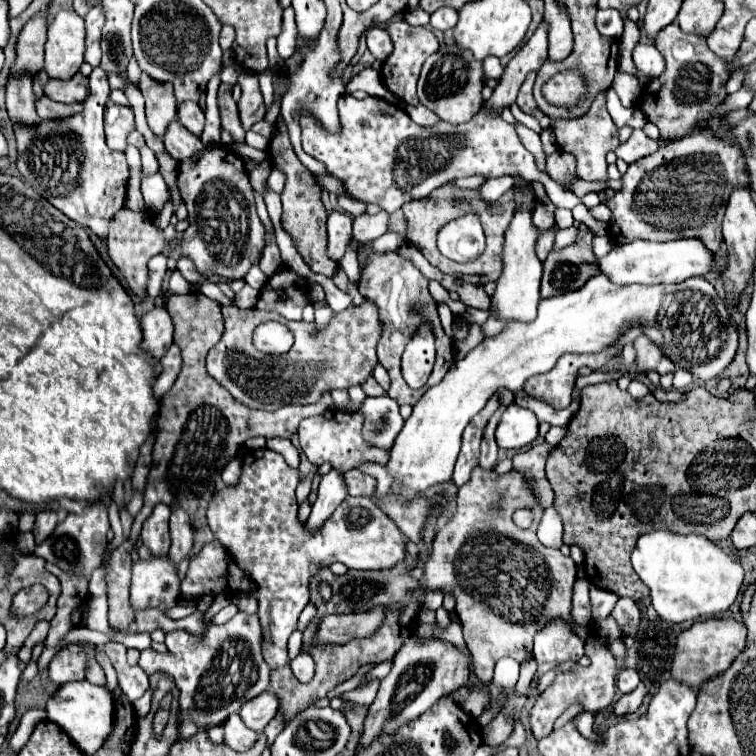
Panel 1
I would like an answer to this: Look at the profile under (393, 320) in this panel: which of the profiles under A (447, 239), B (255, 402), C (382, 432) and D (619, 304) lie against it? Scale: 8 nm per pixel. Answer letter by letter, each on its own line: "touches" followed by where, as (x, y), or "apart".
A: apart
B: touches (380, 326)
C: touches (393, 399)
D: touches (435, 384)

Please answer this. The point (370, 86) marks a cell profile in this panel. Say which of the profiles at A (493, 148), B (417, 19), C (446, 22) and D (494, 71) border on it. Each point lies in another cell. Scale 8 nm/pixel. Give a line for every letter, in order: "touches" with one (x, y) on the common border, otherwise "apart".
A: touches (381, 99)
B: apart
C: apart
D: apart

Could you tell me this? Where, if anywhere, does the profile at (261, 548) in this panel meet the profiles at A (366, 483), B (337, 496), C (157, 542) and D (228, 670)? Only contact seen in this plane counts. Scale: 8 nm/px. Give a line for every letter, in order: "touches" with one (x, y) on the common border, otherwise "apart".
A: touches (358, 495)
B: touches (327, 518)
C: apart
D: touches (262, 642)

